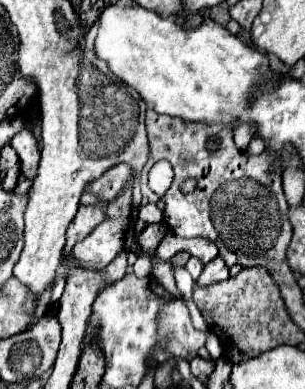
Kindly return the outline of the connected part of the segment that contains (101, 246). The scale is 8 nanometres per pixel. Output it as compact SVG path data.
M132 171L132 179L128 181L128 185L124 187L124 193L120 193L120 197L112 199L106 207L106 219L82 241L78 241L74 247L72 247L72 253L70 253L70 259L74 261L76 267L82 267L82 269L106 269L108 263L112 263L118 253L122 253L126 247L124 247L124 235L126 235L126 229L130 227L130 221L132 221L132 185L134 185L134 171Z

